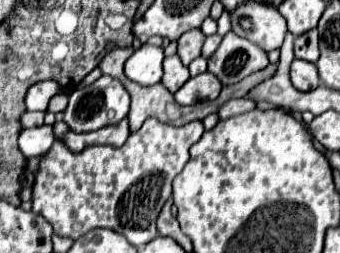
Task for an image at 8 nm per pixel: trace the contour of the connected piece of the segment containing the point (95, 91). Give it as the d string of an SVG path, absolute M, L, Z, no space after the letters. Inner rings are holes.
M103 75L95 83L75 89L69 95L69 105L63 113L63 123L73 131L73 133L87 133L87 131L97 131L107 125L117 125L123 117L129 113L129 93L123 87L121 81Z

